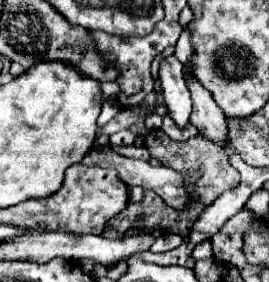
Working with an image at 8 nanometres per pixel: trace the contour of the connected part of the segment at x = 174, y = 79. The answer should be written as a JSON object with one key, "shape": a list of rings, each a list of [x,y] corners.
{"shape":[[[170,55],[164,57],[160,61],[160,83],[162,83],[162,95],[168,107],[170,117],[184,127],[190,119],[190,111],[192,111],[192,101],[190,101],[190,91],[184,83],[184,75],[182,75],[182,63]]]}

